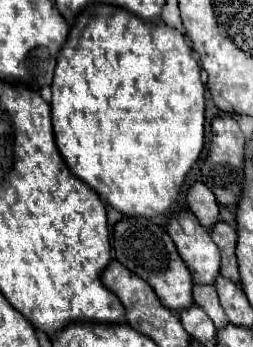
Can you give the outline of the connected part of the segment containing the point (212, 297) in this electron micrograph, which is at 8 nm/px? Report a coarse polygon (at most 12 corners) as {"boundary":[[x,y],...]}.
{"boundary":[[195,285],[193,299],[217,329],[229,325],[213,285]]}

